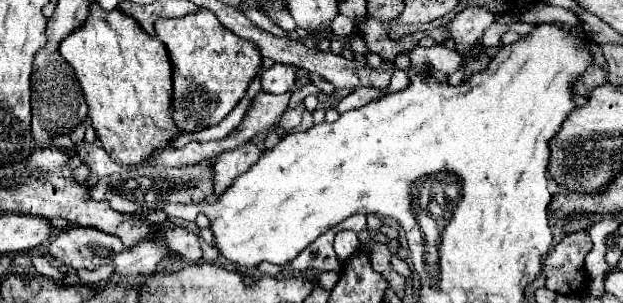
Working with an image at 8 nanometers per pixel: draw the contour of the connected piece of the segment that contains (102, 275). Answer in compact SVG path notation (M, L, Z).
M107 265L107 267L99 267L99 269L93 269L93 271L77 271L77 277L85 283L85 285L95 285L95 283L101 283L101 281L107 281L109 275L113 273L113 265Z

